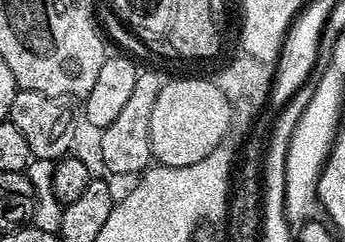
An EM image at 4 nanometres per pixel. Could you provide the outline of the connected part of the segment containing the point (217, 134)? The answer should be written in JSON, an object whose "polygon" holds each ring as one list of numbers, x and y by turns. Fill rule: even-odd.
{"polygon":[[167,79,152,106,151,157,164,166,192,166,192,162,200,162,200,158,212,154,212,150,221,140,227,139,228,133,231,131,231,111,231,99,224,96,213,79,212,81]]}

